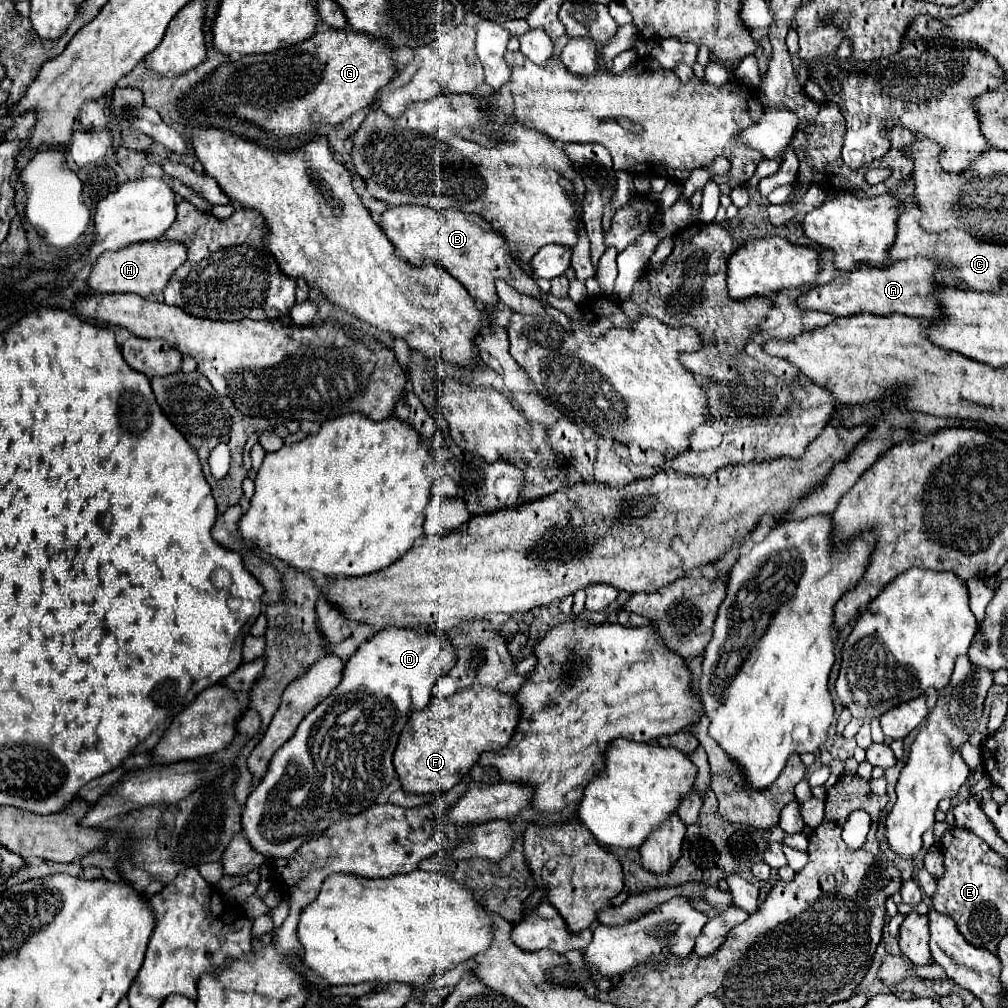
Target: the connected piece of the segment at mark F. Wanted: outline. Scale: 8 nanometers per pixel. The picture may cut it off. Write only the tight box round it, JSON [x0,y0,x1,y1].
[394,686,520,794]

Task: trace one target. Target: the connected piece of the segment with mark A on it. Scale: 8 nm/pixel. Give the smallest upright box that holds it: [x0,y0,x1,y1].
[796,256,938,318]

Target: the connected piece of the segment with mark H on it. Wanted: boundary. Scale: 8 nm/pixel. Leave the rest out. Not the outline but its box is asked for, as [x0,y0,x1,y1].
[88,240,186,298]

